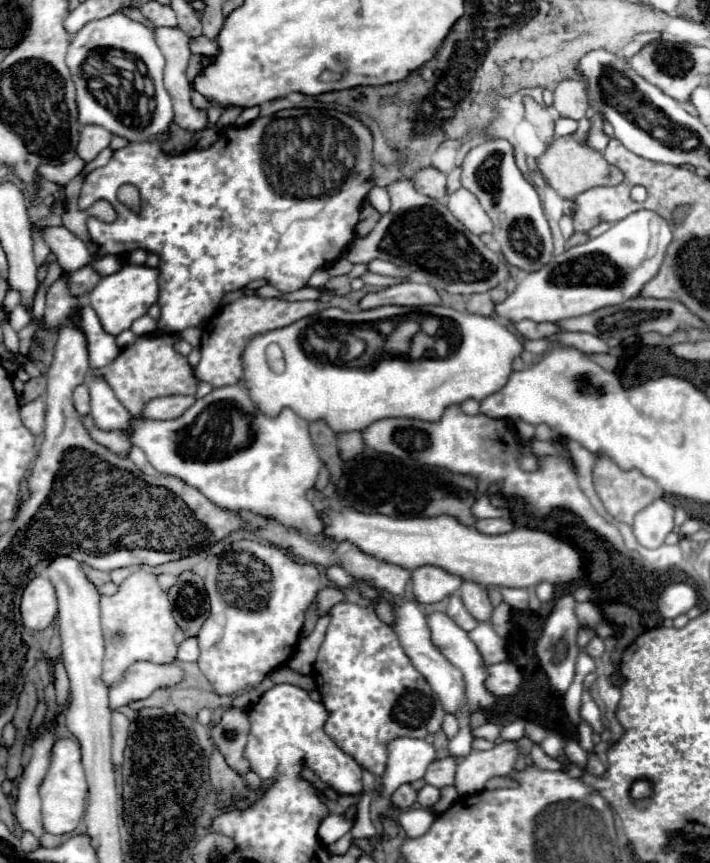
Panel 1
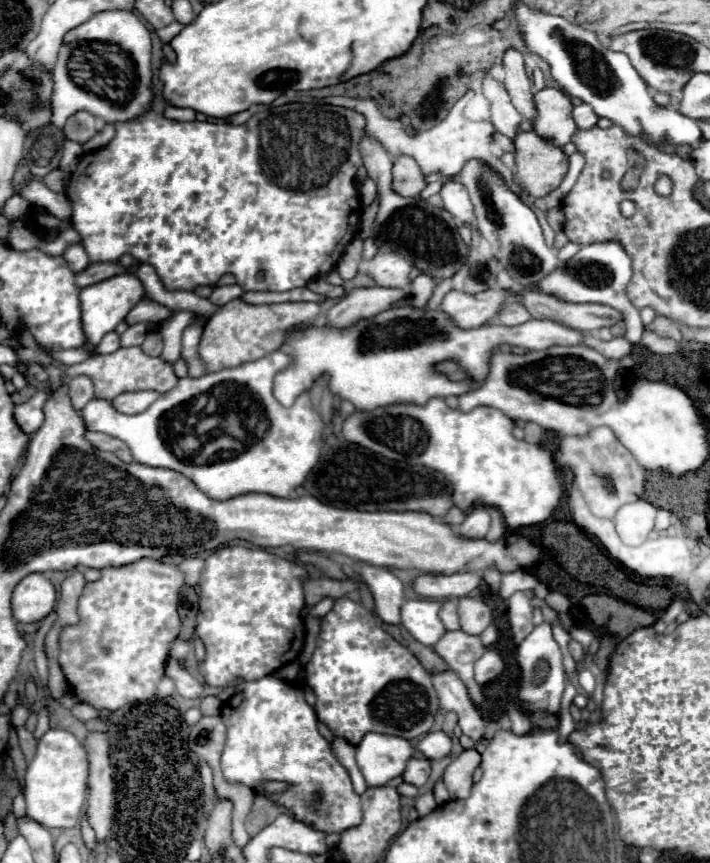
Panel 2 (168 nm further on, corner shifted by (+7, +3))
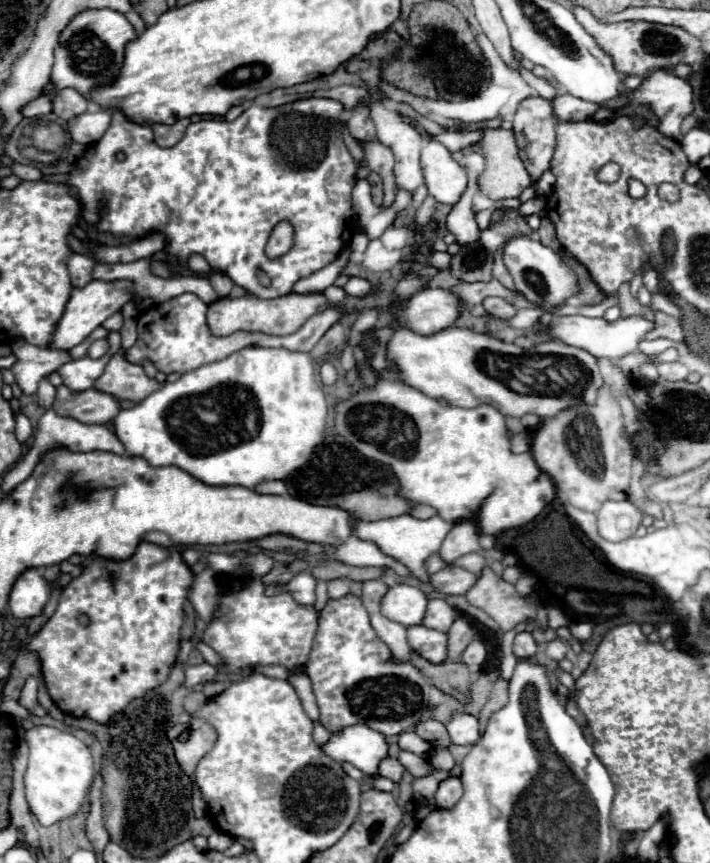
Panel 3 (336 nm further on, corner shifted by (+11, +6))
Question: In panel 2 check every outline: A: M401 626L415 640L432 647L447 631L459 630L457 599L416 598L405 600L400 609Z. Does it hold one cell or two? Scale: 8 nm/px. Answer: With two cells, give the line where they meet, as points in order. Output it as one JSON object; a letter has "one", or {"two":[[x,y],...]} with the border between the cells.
{"A":{"two":[[440,601],[438,615],[447,630]]}}

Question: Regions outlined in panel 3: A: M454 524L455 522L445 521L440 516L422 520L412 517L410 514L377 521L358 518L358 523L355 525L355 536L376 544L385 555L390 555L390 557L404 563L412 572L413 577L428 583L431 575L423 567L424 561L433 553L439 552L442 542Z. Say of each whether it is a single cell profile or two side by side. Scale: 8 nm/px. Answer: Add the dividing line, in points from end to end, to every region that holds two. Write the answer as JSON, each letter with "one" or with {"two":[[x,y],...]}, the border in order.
{"A":"one"}

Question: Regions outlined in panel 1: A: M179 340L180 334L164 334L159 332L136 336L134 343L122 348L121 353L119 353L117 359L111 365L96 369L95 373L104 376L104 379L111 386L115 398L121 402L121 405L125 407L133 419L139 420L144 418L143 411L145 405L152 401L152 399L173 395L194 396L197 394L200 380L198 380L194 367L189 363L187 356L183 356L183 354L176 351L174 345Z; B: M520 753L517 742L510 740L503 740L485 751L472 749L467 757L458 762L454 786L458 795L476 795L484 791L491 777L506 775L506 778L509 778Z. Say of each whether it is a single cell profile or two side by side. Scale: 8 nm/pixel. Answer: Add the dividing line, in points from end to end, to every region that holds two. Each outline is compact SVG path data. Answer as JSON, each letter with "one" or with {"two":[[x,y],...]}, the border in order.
{"A":"one","B":"one"}

